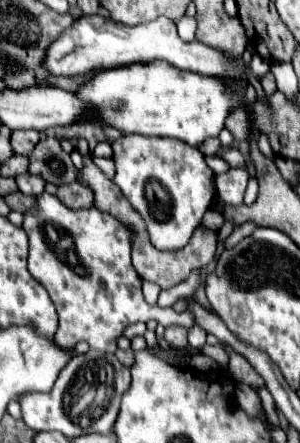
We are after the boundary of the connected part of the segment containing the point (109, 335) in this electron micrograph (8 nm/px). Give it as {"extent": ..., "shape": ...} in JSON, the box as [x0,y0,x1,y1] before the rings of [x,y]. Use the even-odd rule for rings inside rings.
{"extent":[22,191,194,353],"shape":[[[44,191],[36,197],[36,205],[24,213],[22,227],[30,239],[28,271],[46,287],[60,317],[60,325],[54,335],[54,341],[60,347],[74,347],[78,341],[86,341],[92,349],[114,353],[118,349],[116,339],[132,323],[154,319],[164,327],[194,325],[194,317],[190,317],[186,311],[176,313],[172,307],[162,309],[144,301],[140,289],[142,281],[130,261],[132,233],[112,215],[102,213],[94,207],[72,211],[62,205],[58,197]],[[46,223],[58,227],[64,235],[70,237],[76,261],[68,257],[68,251],[64,251],[64,257],[58,257],[56,251],[50,249],[44,233]]]}

